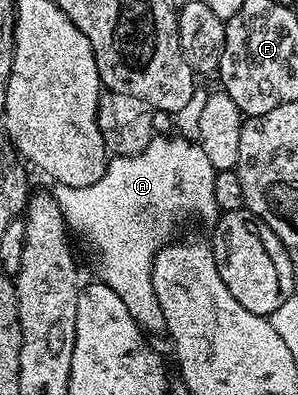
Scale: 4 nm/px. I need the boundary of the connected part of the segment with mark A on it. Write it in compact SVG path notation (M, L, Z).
M154 136L141 154L110 157L103 176L99 176L95 184L87 184L83 188L58 185L55 190L68 229L82 234L89 241L90 248L97 253L100 281L105 282L107 288L111 288L111 292L123 300L123 304L127 304L127 312L131 312L142 330L150 335L165 330L163 308L159 308L153 287L153 262L157 259L157 251L172 239L169 237L173 234L177 218L184 214L194 214L195 217L212 223L219 214L215 204L217 171L213 169L211 160L207 160L203 148L192 137L169 137L173 136Z

